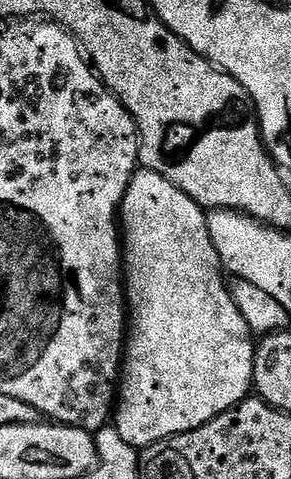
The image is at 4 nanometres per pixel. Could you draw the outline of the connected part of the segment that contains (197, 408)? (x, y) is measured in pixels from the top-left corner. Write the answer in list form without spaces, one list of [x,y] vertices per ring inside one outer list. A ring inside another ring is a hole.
[[[138,169],[133,175],[131,184],[121,201],[119,211],[119,234],[123,239],[123,289],[127,303],[127,337],[123,355],[123,381],[119,386],[119,397],[115,402],[115,413],[112,415],[112,425],[135,448],[154,446],[165,438],[173,438],[183,432],[191,432],[227,412],[232,406],[238,406],[250,397],[253,390],[253,352],[255,349],[255,335],[250,330],[247,320],[243,320],[243,312],[235,308],[235,300],[229,295],[226,275],[221,268],[221,261],[215,252],[215,244],[211,244],[211,232],[207,232],[207,214],[198,204],[193,202],[171,180],[159,176],[153,170]]]

